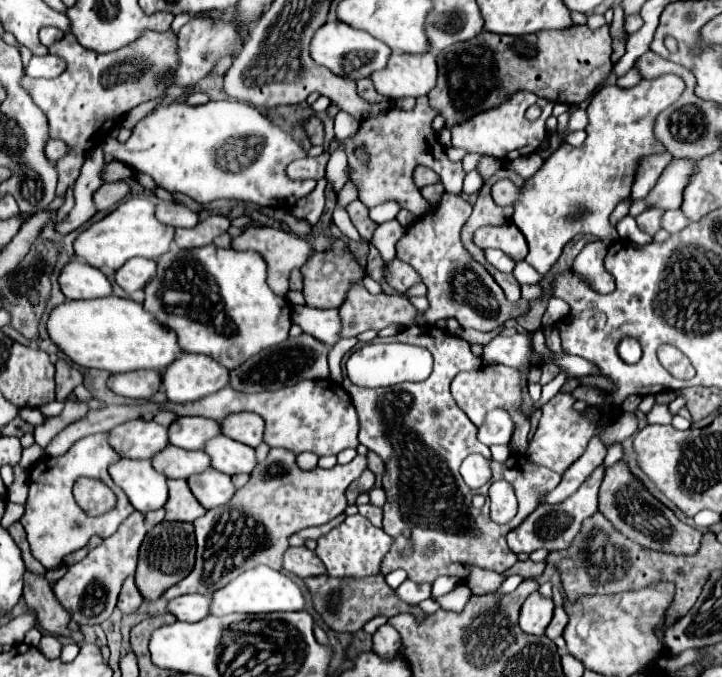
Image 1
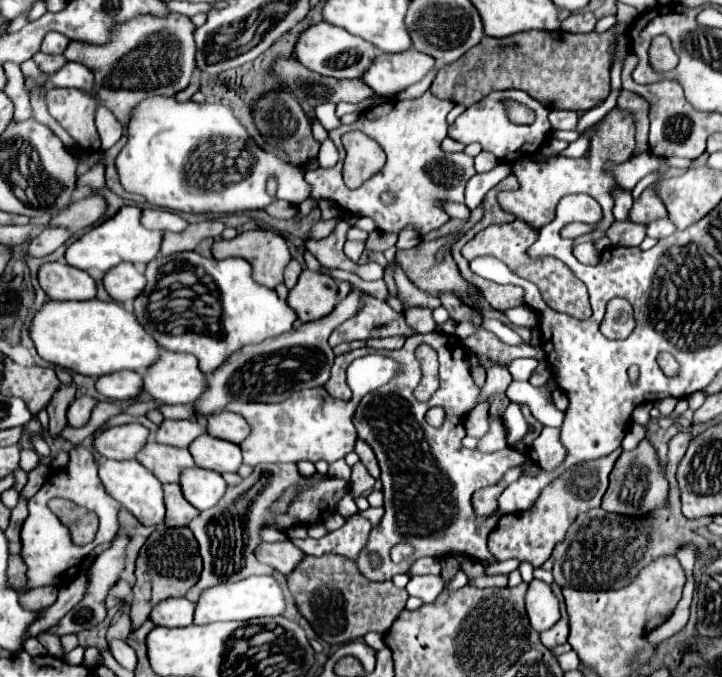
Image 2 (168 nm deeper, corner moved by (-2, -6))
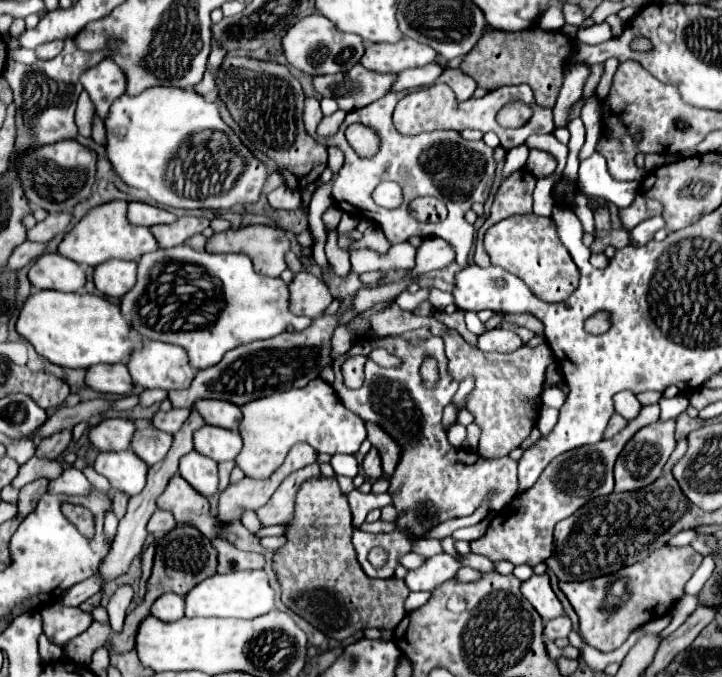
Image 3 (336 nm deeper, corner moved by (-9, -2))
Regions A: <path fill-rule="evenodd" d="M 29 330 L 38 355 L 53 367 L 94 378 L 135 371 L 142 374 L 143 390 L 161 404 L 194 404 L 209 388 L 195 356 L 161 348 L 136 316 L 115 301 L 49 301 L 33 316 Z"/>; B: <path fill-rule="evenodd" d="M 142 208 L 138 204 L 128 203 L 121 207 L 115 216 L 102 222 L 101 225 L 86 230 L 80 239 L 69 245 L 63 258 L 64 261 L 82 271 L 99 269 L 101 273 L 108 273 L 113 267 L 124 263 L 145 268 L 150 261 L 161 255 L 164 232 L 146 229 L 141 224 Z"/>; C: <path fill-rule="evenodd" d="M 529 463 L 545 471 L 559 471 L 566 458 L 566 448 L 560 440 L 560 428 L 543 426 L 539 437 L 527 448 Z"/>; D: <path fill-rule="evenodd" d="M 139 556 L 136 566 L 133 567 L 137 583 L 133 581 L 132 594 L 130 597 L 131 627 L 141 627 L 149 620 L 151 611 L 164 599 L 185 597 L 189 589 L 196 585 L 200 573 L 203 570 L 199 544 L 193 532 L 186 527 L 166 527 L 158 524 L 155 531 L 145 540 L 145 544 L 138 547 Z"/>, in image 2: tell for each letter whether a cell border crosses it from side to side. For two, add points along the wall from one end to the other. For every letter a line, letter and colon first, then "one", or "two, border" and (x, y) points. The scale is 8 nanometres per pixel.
A: two, border (163, 349), (160, 352), (160, 356), (143, 374)
B: one
C: one
D: one

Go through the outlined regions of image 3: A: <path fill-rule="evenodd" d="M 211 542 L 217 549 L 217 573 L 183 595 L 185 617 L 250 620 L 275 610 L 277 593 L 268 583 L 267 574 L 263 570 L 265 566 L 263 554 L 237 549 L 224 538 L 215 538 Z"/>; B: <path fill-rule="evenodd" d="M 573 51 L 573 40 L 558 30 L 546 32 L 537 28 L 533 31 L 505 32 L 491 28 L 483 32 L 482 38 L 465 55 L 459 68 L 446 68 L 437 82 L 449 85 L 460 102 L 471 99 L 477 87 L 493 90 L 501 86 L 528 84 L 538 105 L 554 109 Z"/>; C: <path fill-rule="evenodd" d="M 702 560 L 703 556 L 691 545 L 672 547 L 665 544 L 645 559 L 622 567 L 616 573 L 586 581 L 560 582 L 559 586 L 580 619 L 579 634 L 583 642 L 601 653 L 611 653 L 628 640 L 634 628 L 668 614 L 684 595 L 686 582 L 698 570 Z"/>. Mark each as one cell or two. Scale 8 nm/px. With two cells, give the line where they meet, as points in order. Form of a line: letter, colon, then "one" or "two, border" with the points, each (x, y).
A: two, border (262, 570), (241, 569), (230, 572), (217, 572)
B: two, border (460, 68), (462, 72), (467, 74), (479, 86)
C: one

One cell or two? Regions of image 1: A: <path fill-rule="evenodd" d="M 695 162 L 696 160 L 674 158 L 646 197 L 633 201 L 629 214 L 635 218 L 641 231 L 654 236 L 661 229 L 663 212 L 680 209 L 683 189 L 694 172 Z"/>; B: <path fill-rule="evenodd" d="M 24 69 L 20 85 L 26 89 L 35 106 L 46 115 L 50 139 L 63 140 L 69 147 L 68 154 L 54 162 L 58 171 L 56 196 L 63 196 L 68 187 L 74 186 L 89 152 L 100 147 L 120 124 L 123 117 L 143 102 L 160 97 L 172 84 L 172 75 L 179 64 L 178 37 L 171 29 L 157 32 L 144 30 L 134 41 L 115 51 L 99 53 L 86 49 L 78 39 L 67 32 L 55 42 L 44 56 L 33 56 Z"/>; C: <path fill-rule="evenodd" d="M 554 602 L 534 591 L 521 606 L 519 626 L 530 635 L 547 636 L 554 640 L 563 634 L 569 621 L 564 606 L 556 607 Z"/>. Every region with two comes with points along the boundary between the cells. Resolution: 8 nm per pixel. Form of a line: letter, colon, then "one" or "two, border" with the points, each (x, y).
A: two, border (664, 210), (656, 206), (648, 207), (634, 217)
B: two, border (47, 53), (63, 58), (66, 62), (65, 69), (48, 79), (25, 75)
C: two, border (556, 607), (553, 610), (551, 620), (544, 629), (544, 635)

